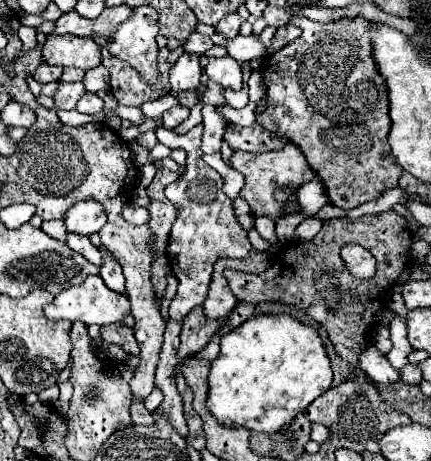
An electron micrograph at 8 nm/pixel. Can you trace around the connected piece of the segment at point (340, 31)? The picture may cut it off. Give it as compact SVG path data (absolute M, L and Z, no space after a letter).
M305 20L303 34L281 48L277 54L265 56L261 74L267 86L267 106L257 116L269 132L277 132L291 140L305 154L307 164L321 178L329 202L351 210L369 200L377 200L385 190L395 188L401 176L401 166L393 160L387 134L391 128L387 84L377 70L373 58L373 44L369 36L371 24L361 20L337 20L337 22L311 22Z

